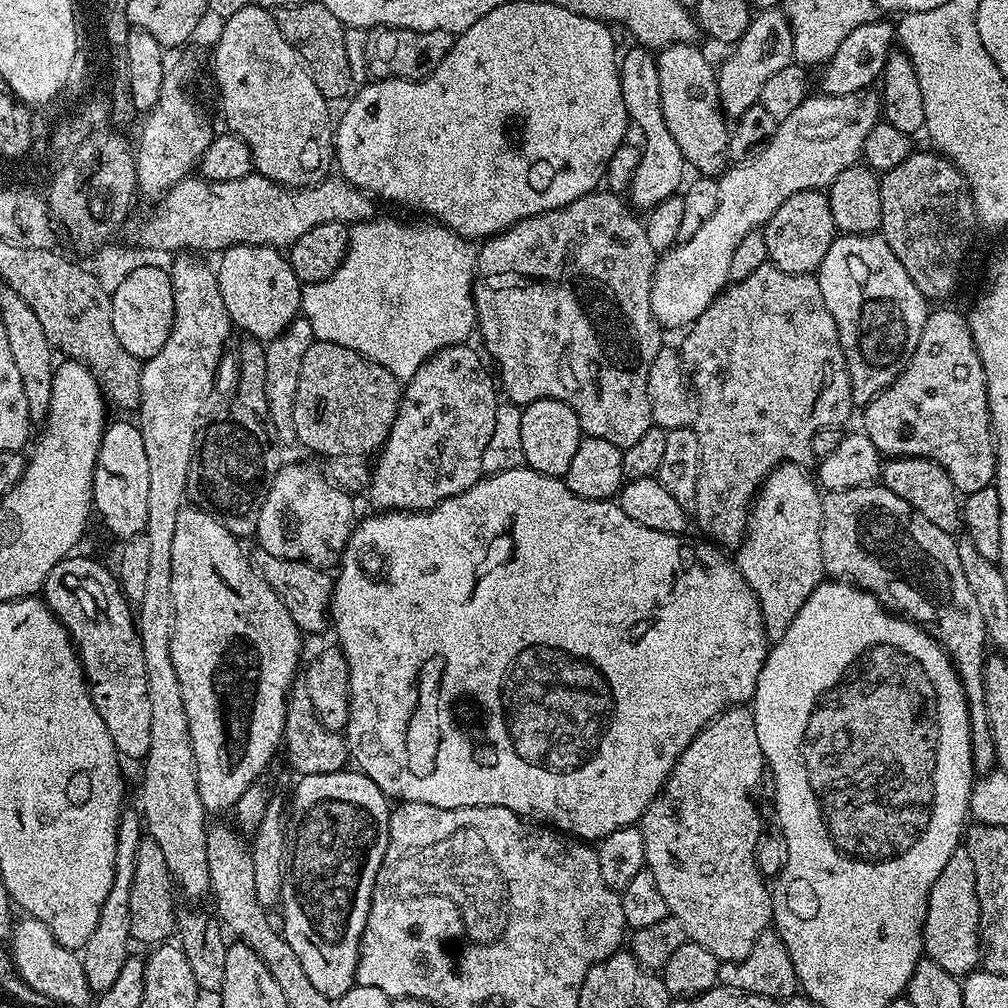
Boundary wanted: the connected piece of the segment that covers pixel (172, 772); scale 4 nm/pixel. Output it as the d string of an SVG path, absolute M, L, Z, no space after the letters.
M180 254L175 257L176 260L170 264L170 275L172 277L172 289L174 290L174 326L170 330L170 338L166 338L166 346L162 346L162 350L158 350L158 354L154 354L154 358L143 361L142 364L142 394L140 395L140 407L138 409L138 427L142 434L142 446L146 446L146 463L150 470L150 491L148 491L146 503L150 505L150 510L146 510L146 526L144 527L143 535L148 537L150 542L150 571L146 573L146 594L138 602L138 607L135 609L134 615L136 617L136 633L140 635L142 642L142 658L146 658L146 690L150 690L150 750L147 756L142 761L144 767L144 777L140 780L140 805L139 811L142 813L143 823L146 825L147 835L154 842L158 842L158 847L161 848L162 854L166 857L166 866L170 870L175 887L180 888L188 896L200 896L209 891L208 883L210 882L210 870L206 862L206 838L208 837L208 828L204 819L206 813L202 806L202 798L198 794L198 782L196 781L196 763L194 762L194 750L190 746L190 734L188 733L188 719L186 718L186 706L182 702L182 686L178 682L178 674L174 671L174 658L170 658L170 642L174 634L174 586L170 586L170 578L172 577L172 567L170 566L170 557L173 553L174 543L174 529L178 522L178 514L182 511L186 504L186 497L188 495L188 475L190 474L190 466L196 454L198 447L198 429L201 427L200 415L204 412L204 407L208 404L208 399L212 396L212 387L216 384L216 371L220 368L220 359L224 356L224 343L228 340L228 331L233 331L234 325L232 319L228 316L226 310L226 302L222 302L222 290L218 290L218 282L216 281L216 273L213 265L203 264L201 257L196 254Z

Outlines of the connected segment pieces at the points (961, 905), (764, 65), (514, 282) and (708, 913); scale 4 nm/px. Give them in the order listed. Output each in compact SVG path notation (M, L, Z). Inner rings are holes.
M967 847L956 848L954 854L950 854L946 866L942 866L942 874L938 874L938 878L934 878L934 886L930 886L928 909L924 919L923 955L938 962L942 970L957 978L963 978L968 973L977 971L981 963L978 890L974 882L974 862Z
M783 7L761 8L753 15L752 21L748 24L748 28L742 34L742 38L731 45L728 57L716 68L716 85L720 91L720 107L723 108L725 117L735 118L746 114L746 110L750 110L750 106L759 104L760 95L766 86L766 81L771 78L778 70L782 70L782 66L793 63L792 55L792 27L788 21L788 15L784 13Z
M597 190L587 192L582 198L562 206L558 210L543 212L520 220L513 228L498 233L479 245L476 253L476 279L472 281L472 300L476 304L476 322L478 336L484 339L483 351L496 363L500 371L498 384L509 401L523 406L533 404L535 400L561 400L574 414L580 423L580 430L584 436L606 438L606 442L614 442L614 446L626 449L634 446L648 428L653 427L650 398L648 397L648 371L650 362L654 362L654 354L662 347L662 329L657 324L652 307L650 306L650 290L652 289L652 275L656 269L658 253L646 238L643 219L615 192Z
M733 706L714 717L690 742L690 746L686 746L686 750L678 757L671 774L668 775L667 782L638 821L642 842L646 846L644 859L646 871L654 874L658 882L658 891L662 893L662 899L668 907L669 916L678 918L678 922L682 922L685 937L691 943L710 950L710 954L714 954L714 958L721 962L746 958L746 954L754 950L754 938L758 938L758 934L762 934L762 930L766 930L772 924L772 894L769 885L767 883L764 885L764 876L756 865L756 847L760 844L760 812L756 809L755 802L748 797L748 791L759 782L760 775L765 775L765 772L764 755L762 746L758 746L758 730L754 730L752 709L748 706Z

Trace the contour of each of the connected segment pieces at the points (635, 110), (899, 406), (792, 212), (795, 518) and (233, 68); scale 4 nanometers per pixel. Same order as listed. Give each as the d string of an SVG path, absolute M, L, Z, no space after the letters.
M634 44L631 47L625 54L623 51L618 62L619 84L622 86L622 102L625 103L629 121L635 127L637 125L642 128L644 144L642 143L640 148L639 165L635 168L629 184L628 200L635 209L647 210L679 191L683 185L682 178L684 172L686 173L686 165L678 142L671 137L665 118L662 117L656 56L643 45Z
M940 306L929 311L922 338L908 360L908 365L898 374L890 386L886 386L870 403L863 405L864 424L862 431L874 442L885 457L917 456L932 460L954 482L957 493L967 494L989 487L996 478L996 442L992 434L992 415L988 409L986 374L982 370L982 358L974 346L967 315L962 311Z
M820 190L799 192L794 194L794 198L786 198L786 202L774 210L762 231L769 261L795 276L815 273L822 258L826 258L826 250L830 250L832 241L838 235L834 226L834 214L830 214L830 202Z
M785 462L764 479L759 492L756 493L751 509L748 513L748 530L744 539L735 549L734 563L742 578L750 586L750 590L758 598L762 610L764 632L769 641L782 639L790 622L802 610L802 606L810 598L812 591L825 583L826 573L822 562L821 539L819 537L822 526L822 492L817 481L804 473L801 465Z
M249 2L245 8L238 10L232 17L225 19L220 24L220 37L216 40L216 49L212 52L212 72L216 75L216 84L220 87L220 104L224 107L224 116L228 119L227 131L233 136L242 138L246 146L252 152L252 167L257 173L266 178L270 178L276 184L283 184L290 188L309 188L311 184L325 179L334 168L334 116L328 113L329 101L314 86L314 78L310 78L308 68L302 62L302 58L286 42L282 30L278 30L276 17L269 9L261 8L259 3Z

